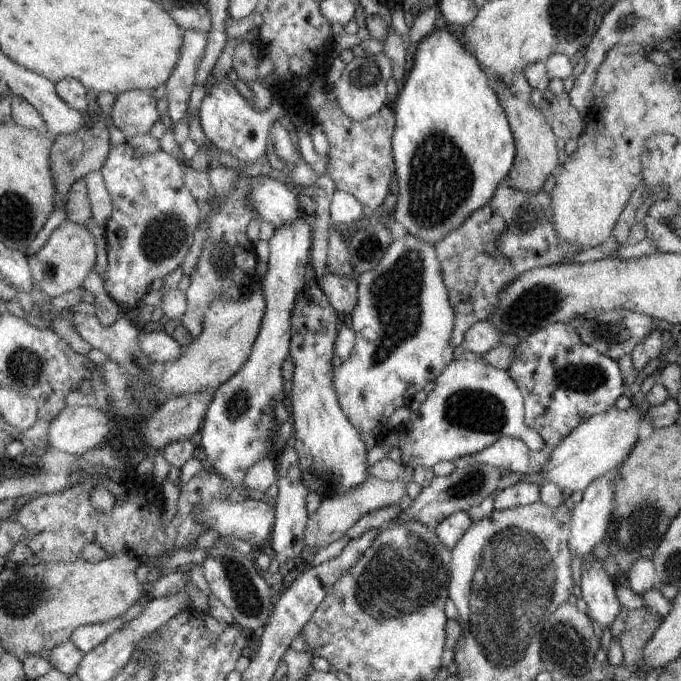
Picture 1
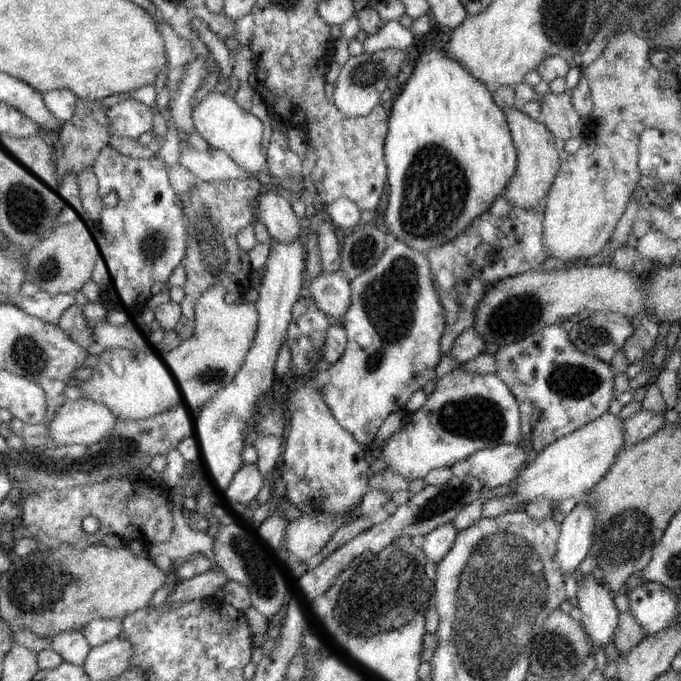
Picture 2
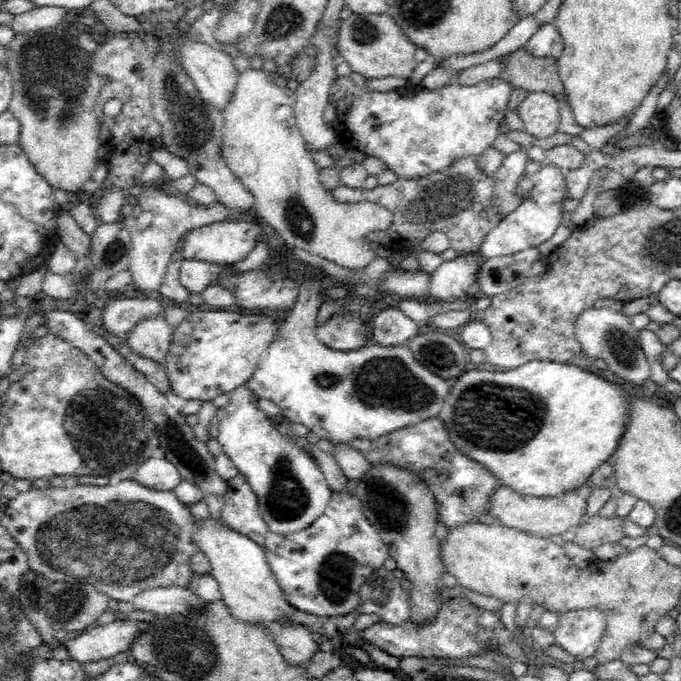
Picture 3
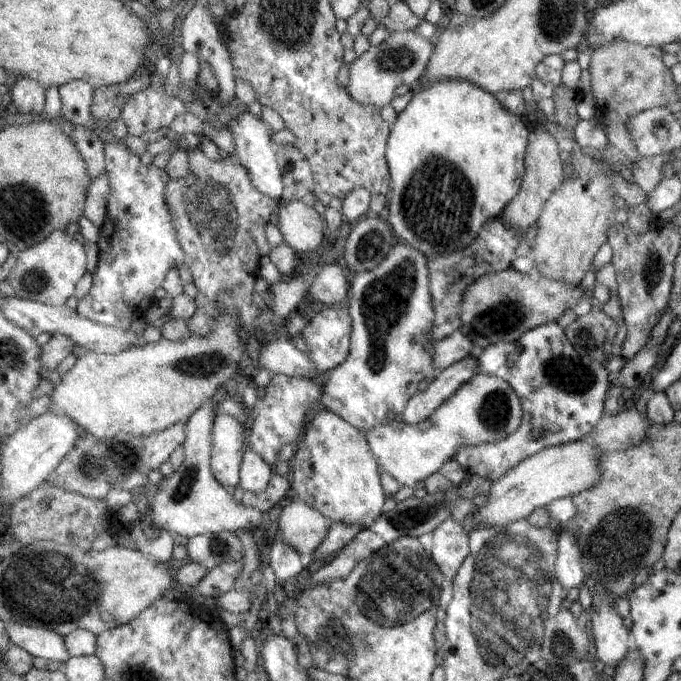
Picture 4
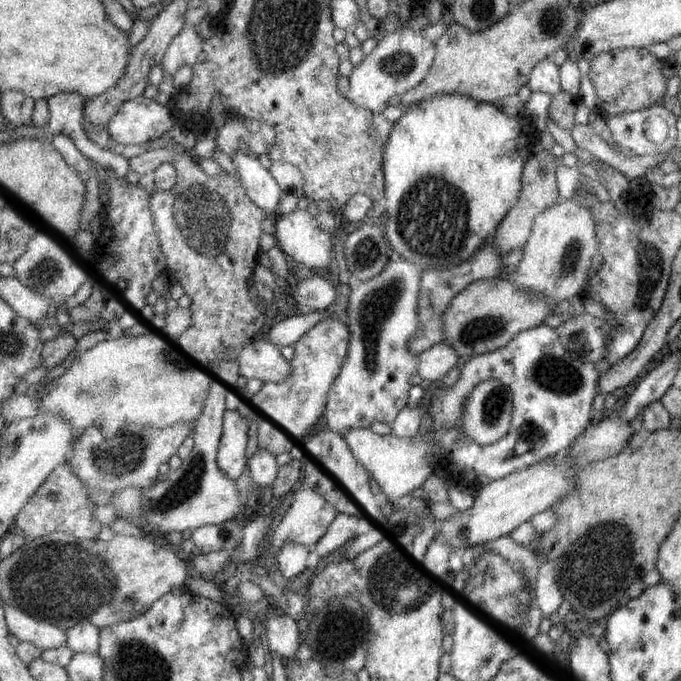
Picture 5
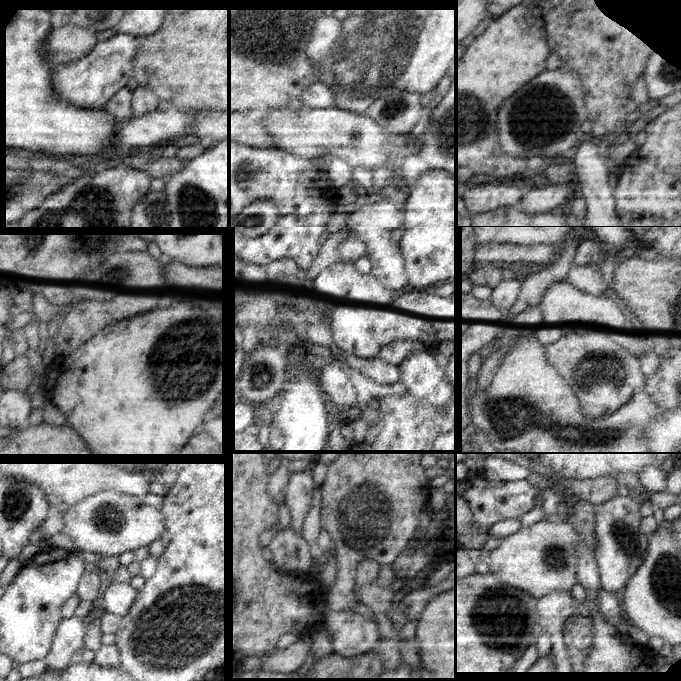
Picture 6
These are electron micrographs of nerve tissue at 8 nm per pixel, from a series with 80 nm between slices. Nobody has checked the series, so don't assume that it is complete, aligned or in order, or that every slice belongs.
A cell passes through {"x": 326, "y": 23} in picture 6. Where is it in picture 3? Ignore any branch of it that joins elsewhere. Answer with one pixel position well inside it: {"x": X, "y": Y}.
{"x": 176, "y": 601}

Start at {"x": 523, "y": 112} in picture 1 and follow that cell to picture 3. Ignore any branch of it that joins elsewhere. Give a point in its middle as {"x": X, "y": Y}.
{"x": 540, "y": 517}

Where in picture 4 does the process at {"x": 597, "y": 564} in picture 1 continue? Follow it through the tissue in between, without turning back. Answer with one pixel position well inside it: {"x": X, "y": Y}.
{"x": 611, "y": 641}

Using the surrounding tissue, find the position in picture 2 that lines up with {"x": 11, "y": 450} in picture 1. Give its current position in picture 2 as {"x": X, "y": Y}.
{"x": 21, "y": 443}

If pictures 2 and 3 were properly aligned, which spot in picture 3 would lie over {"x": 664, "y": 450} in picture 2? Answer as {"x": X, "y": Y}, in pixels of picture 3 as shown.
{"x": 281, "y": 680}

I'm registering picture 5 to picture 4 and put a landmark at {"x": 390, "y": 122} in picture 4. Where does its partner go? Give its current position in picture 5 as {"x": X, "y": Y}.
{"x": 385, "y": 128}

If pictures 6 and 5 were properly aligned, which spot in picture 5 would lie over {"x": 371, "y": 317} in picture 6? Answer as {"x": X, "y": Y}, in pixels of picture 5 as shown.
{"x": 320, "y": 366}

